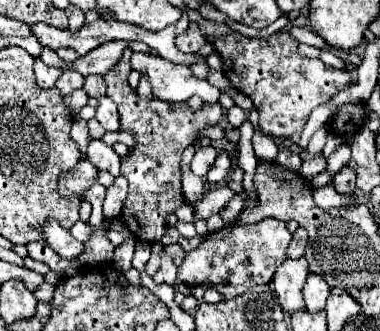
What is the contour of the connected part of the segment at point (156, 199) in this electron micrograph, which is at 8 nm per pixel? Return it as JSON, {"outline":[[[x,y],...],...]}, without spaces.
{"outline":[[[126,49],[122,61],[104,73],[108,87],[106,95],[118,105],[120,131],[130,131],[136,137],[136,147],[130,147],[128,155],[122,157],[122,175],[128,181],[128,197],[124,201],[120,219],[138,241],[158,243],[168,227],[166,217],[174,213],[176,207],[186,203],[182,193],[182,153],[196,139],[200,129],[218,125],[224,119],[224,109],[220,103],[214,103],[202,105],[198,113],[192,113],[186,103],[172,105],[156,98],[140,101],[136,91],[128,85],[128,73],[132,71],[130,55],[132,51]]]}

